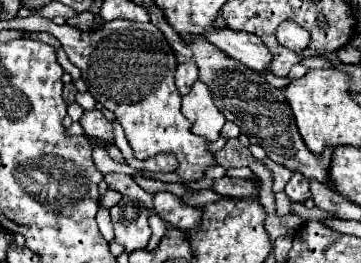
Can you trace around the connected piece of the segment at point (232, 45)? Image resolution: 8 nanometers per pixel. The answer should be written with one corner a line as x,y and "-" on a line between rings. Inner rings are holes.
208,28
204,38
218,46
230,58
246,64
252,70
270,68
270,50
256,34
232,30
232,28

